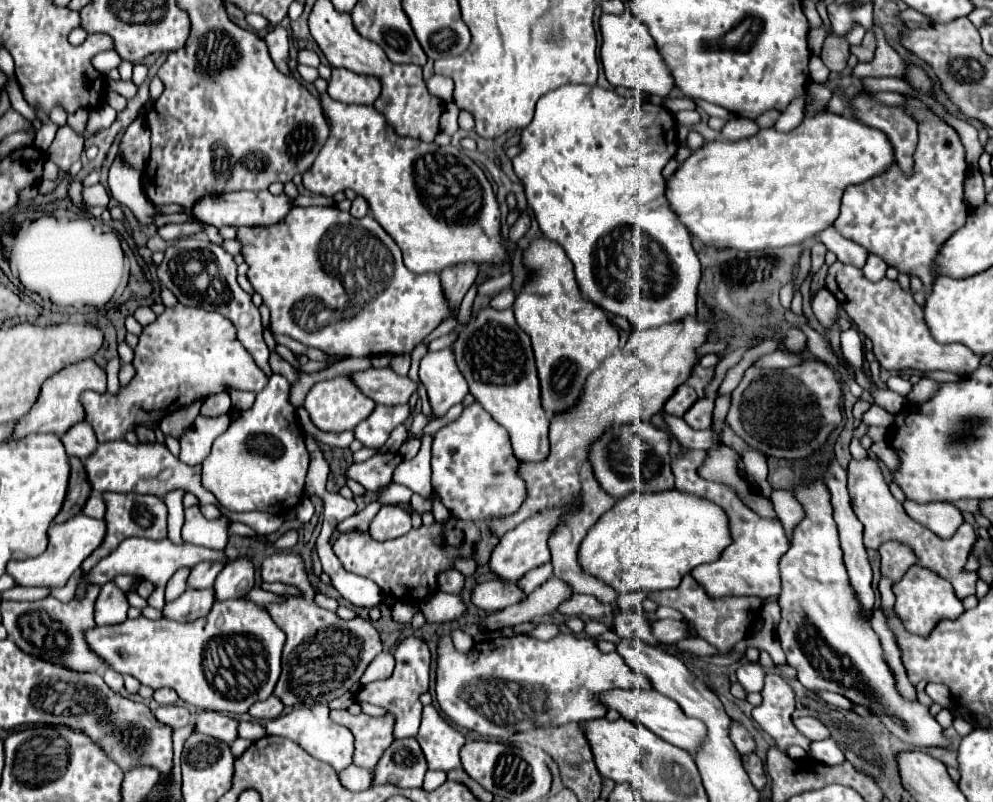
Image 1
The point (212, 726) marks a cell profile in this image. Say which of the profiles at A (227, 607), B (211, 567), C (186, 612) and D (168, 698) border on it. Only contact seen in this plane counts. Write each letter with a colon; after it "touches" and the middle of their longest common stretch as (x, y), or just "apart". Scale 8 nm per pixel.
A: touches (215, 711)
B: apart
C: apart
D: apart

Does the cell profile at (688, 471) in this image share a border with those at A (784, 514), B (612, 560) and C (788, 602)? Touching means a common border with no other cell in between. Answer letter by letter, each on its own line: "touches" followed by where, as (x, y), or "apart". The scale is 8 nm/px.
A: touches (784, 530)
B: touches (727, 519)
C: touches (779, 570)

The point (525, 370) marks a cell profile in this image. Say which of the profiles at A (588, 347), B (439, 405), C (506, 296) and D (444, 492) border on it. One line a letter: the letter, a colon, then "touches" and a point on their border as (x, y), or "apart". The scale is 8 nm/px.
A: touches (534, 360)
B: touches (459, 370)
C: touches (500, 309)
D: touches (501, 425)

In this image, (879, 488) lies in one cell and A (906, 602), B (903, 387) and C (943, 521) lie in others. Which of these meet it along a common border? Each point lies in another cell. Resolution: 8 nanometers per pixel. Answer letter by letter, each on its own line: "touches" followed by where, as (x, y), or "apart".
A: touches (942, 578)
B: apart
C: touches (918, 521)

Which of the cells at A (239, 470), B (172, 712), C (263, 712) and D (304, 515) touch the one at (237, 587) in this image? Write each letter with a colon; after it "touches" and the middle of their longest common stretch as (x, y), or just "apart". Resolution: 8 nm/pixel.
A: apart
B: apart
C: apart
D: apart

